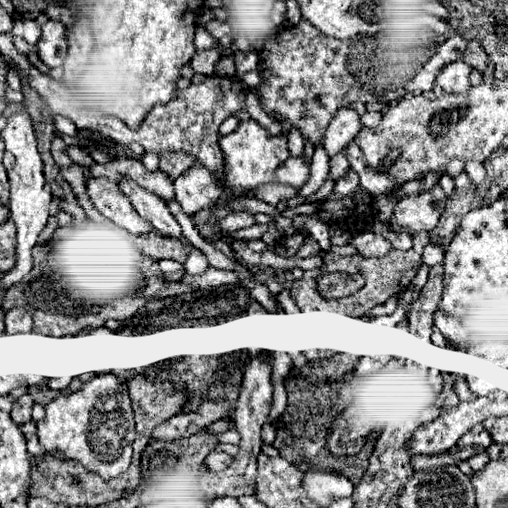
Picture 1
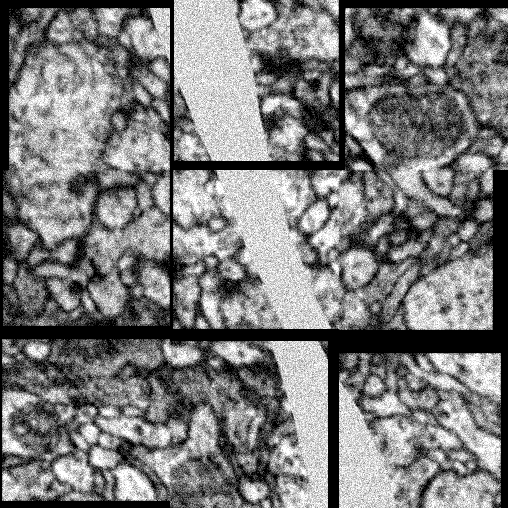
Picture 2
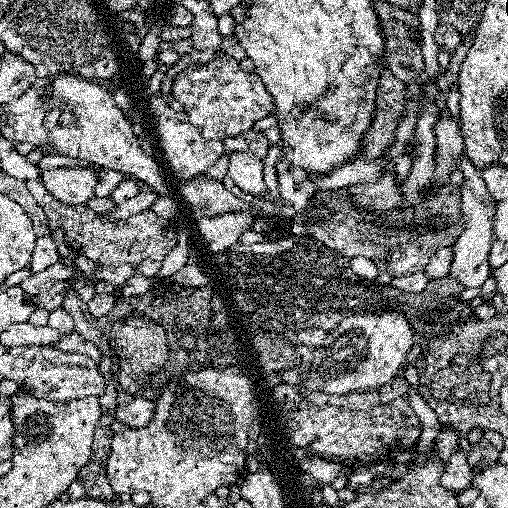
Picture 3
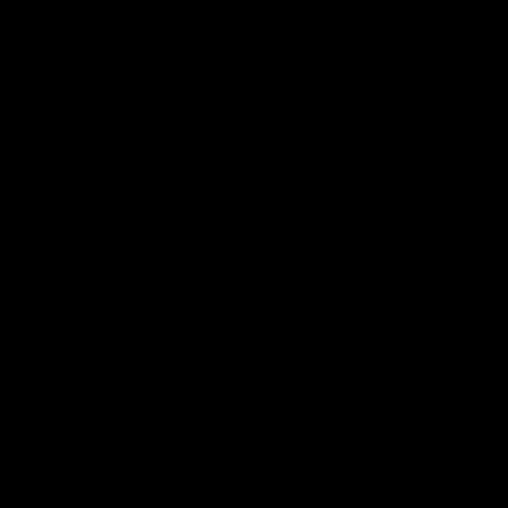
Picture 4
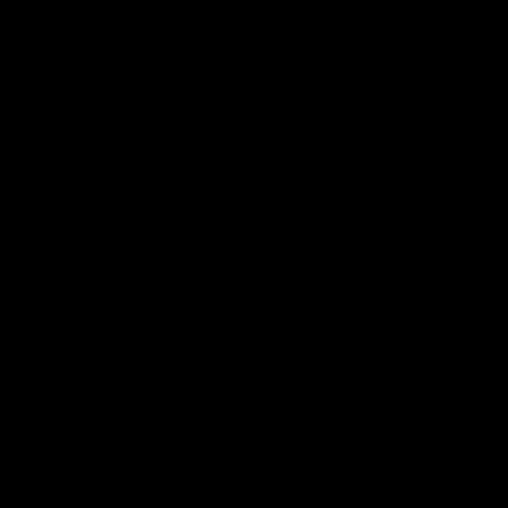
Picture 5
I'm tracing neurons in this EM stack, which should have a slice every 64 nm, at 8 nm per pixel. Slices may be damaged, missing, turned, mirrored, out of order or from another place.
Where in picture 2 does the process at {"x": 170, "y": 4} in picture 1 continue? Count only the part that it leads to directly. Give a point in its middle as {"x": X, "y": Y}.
{"x": 46, "y": 141}

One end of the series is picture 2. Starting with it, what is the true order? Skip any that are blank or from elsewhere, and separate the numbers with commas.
2, 3, 1

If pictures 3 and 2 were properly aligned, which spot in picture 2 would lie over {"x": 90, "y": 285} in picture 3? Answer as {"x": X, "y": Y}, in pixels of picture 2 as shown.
{"x": 343, "y": 361}

